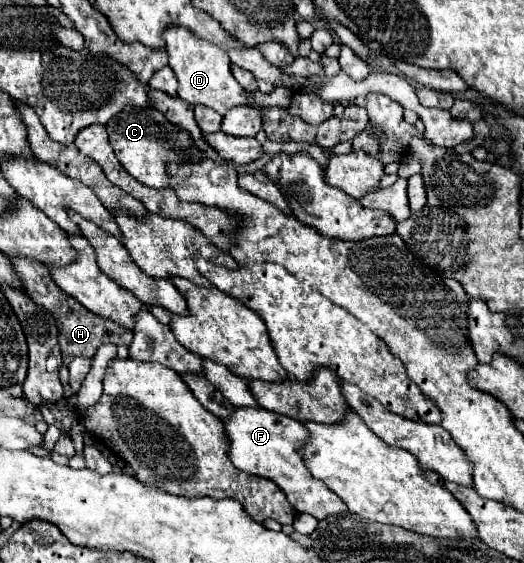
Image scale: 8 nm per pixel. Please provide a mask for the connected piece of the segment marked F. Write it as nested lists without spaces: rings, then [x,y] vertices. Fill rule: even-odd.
[[[236,408],[236,412],[224,420],[226,436],[230,438],[230,460],[236,468],[272,480],[298,510],[318,520],[336,516],[348,510],[348,506],[328,490],[322,480],[316,480],[300,454],[304,442],[308,442],[308,430],[302,422],[286,418],[282,414],[264,408]]]

